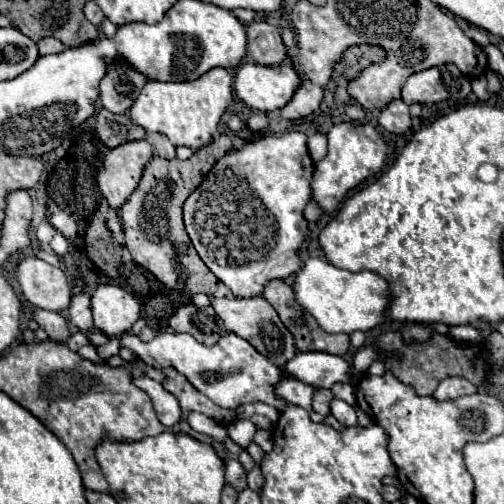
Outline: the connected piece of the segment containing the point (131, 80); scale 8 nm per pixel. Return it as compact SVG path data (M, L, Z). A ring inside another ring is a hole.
M125 63L111 65L105 79L101 81L101 105L117 115L127 113L145 83L147 79L137 75L137 71L131 67L125 67Z

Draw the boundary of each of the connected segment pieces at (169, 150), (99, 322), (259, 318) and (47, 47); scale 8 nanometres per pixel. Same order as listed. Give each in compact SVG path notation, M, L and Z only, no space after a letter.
M151 133L149 143L155 147L155 153L163 159L173 159L175 157L175 147L163 133Z
M99 285L91 295L91 309L95 327L107 337L121 337L131 331L141 313L137 299L117 285Z
M215 297L215 299L211 299L211 305L217 311L219 319L225 323L227 331L231 331L231 333L243 337L245 341L249 341L261 355L265 355L279 369L283 369L285 363L291 361L297 355L293 335L281 323L277 311L271 307L271 303L267 299L263 299L263 297L251 297L251 299Z
M45 37L45 39L37 41L37 49L39 49L39 55L49 55L49 53L65 51L65 45L53 37Z

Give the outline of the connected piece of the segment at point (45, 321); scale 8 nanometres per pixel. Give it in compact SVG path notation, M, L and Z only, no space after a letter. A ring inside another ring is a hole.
M35 309L33 319L39 323L39 327L49 335L53 341L67 341L69 337L69 325L61 313L45 311L45 309Z

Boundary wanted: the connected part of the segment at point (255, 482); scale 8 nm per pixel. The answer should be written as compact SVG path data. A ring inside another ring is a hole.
M255 465L255 467L249 471L247 483L249 483L249 487L251 487L253 491L257 491L257 493L261 491L261 487L263 487L265 479L263 479L263 473L261 473L261 467L259 467L259 465Z

